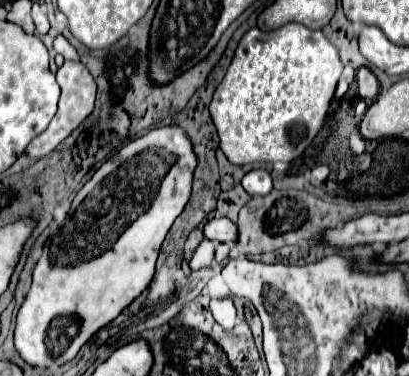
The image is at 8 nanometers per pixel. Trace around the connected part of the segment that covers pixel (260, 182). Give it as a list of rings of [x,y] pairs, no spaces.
[[[253,169],[249,171],[245,177],[243,177],[243,189],[249,193],[249,195],[267,195],[271,189],[273,189],[273,181],[271,181],[271,175],[269,171],[265,169]]]

